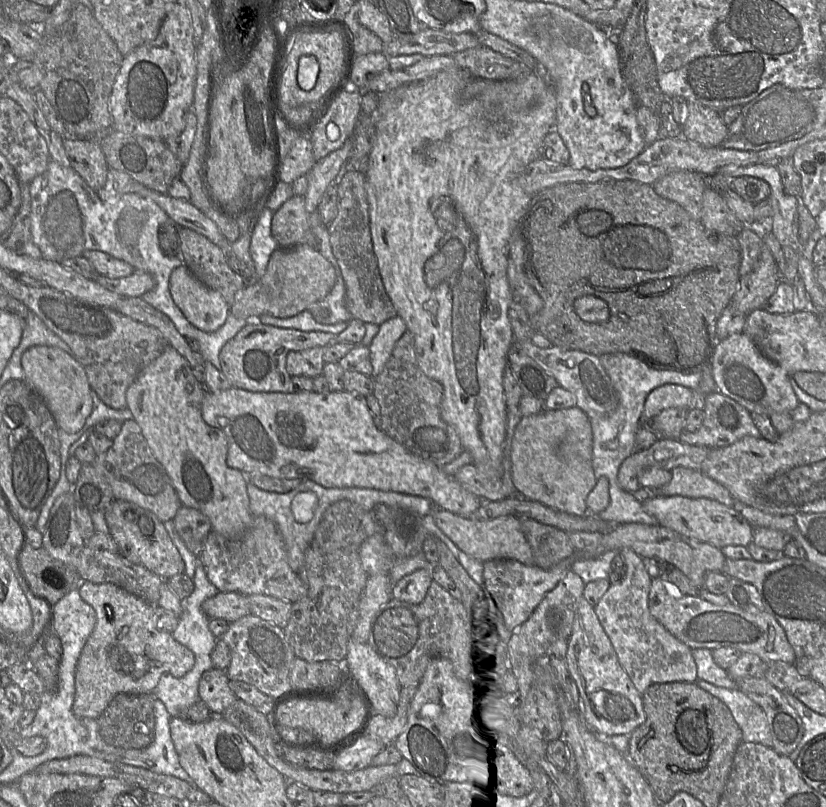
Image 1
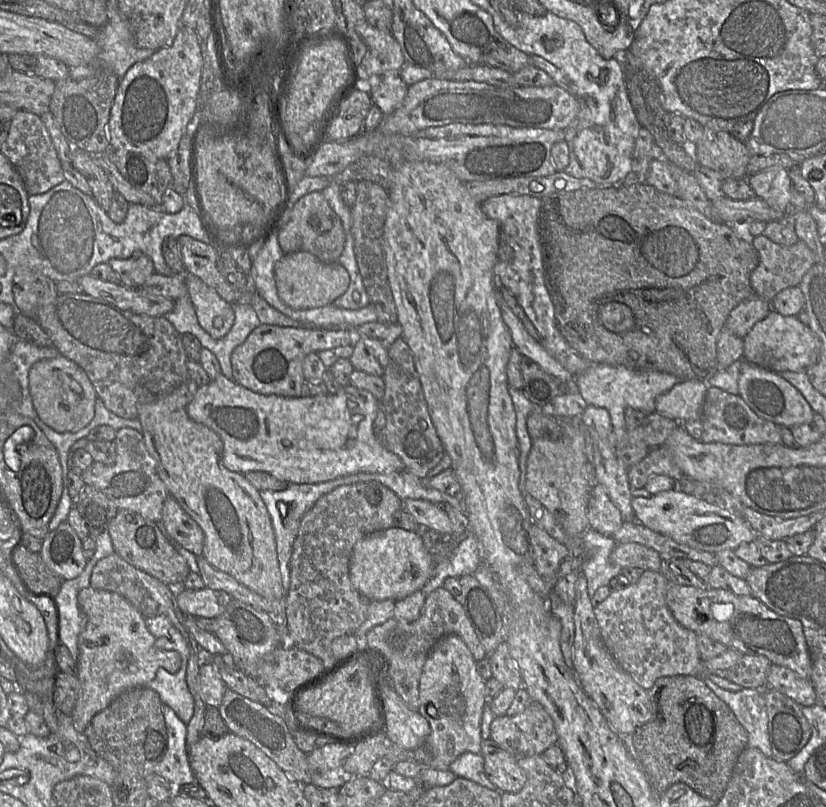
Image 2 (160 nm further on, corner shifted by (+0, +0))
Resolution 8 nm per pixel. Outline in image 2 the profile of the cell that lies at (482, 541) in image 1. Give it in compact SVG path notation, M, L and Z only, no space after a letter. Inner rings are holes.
M406 499L403 509L414 517L419 526L451 536L452 526L449 516L436 504L422 499Z

